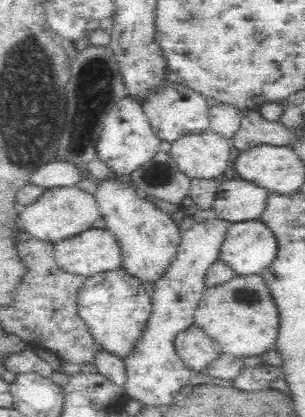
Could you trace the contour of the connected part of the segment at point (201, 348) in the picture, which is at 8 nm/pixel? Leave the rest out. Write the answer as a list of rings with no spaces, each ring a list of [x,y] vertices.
[[[191,324],[175,336],[174,347],[177,356],[190,372],[201,371],[222,355],[220,345],[195,324]]]

